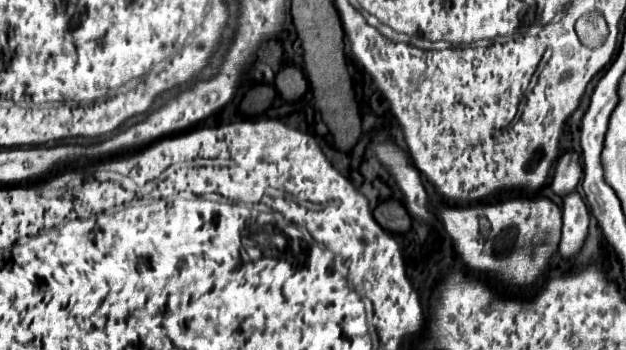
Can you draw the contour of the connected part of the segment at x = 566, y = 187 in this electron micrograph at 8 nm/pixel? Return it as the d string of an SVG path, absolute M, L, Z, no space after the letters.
M568 151L566 155L562 155L556 163L556 171L554 171L554 179L552 179L552 191L560 197L566 197L568 193L572 193L578 185L582 177L582 165L580 165L580 157L574 151Z

